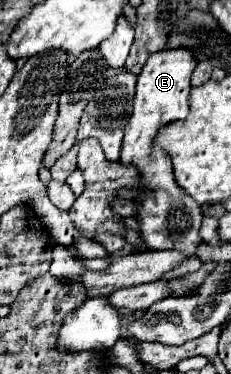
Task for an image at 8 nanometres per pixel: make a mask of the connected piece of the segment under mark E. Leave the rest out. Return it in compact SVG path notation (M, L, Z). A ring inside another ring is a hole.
M167 48L153 52L141 74L137 76L137 92L133 100L133 114L129 118L129 124L125 128L123 138L123 150L119 160L131 160L131 164L137 164L137 170L141 172L143 180L141 186L151 188L153 192L145 198L139 198L141 210L137 214L139 218L139 232L145 240L145 244L153 250L165 250L173 248L179 252L185 252L185 256L193 256L197 244L201 242L199 226L201 226L201 208L193 202L191 196L185 196L185 192L175 184L171 174L171 160L165 156L165 150L153 148L153 136L157 130L173 120L181 120L189 114L189 94L191 94L191 74L197 66L197 60L189 48Z

